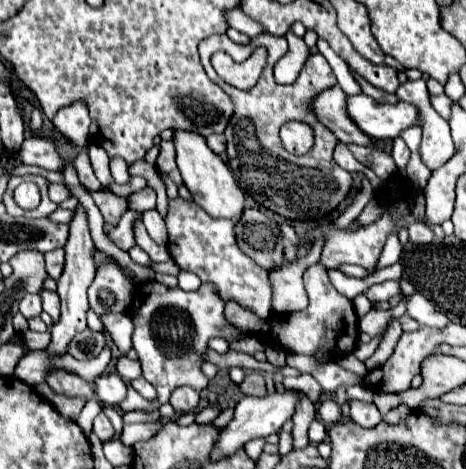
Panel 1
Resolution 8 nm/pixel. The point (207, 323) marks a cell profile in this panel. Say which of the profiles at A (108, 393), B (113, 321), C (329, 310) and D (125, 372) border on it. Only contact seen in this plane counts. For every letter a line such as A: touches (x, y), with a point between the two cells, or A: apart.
A: touches (124, 398)
B: touches (132, 329)
C: touches (232, 321)
D: touches (140, 367)

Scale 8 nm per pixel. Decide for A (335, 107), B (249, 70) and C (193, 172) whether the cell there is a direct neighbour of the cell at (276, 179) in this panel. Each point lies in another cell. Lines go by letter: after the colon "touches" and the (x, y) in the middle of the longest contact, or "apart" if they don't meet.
A: touches (318, 117)
B: touches (240, 62)
C: touches (235, 178)

